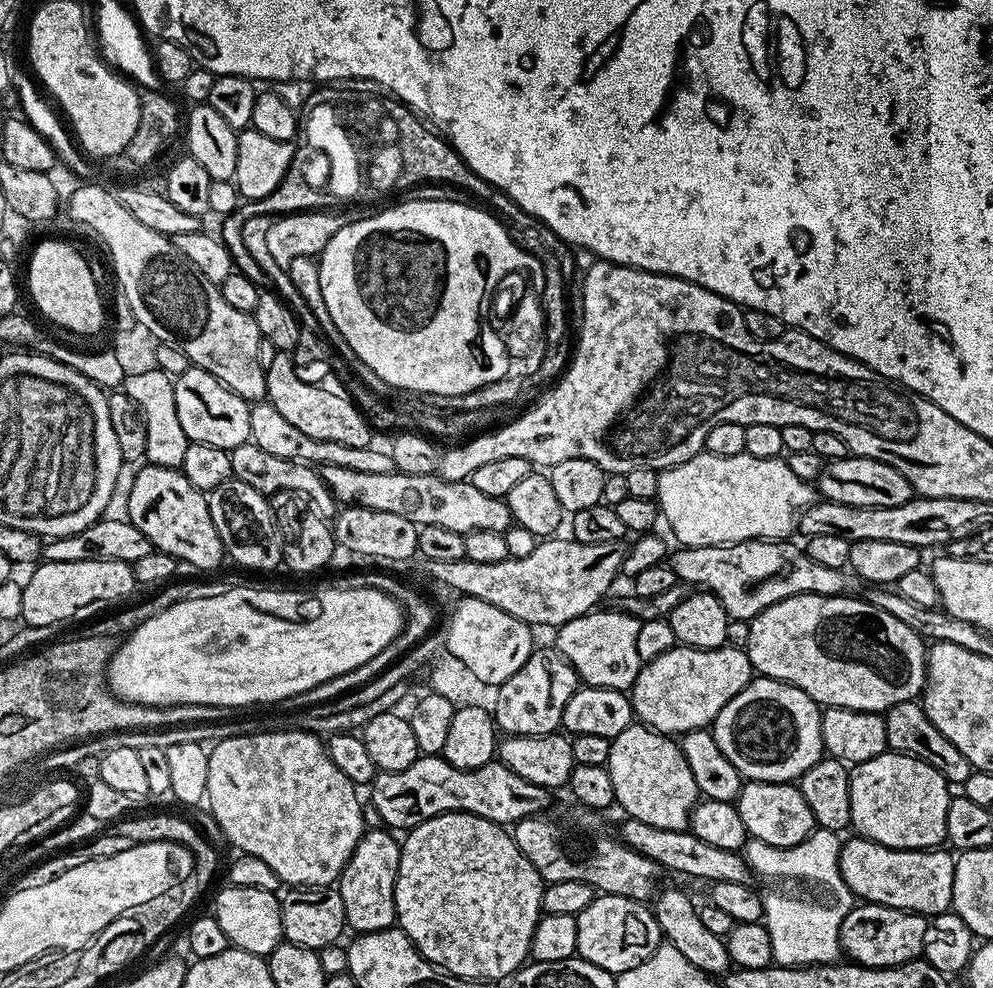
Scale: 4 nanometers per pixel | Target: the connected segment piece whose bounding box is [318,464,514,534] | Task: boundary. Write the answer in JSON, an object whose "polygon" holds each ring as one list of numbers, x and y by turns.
{"polygon":[[321,464,318,474,324,480,324,485,332,491,332,496,340,506,359,506,370,510,382,510,386,514,399,514,406,522,414,522,418,526,446,526,446,530,458,533,476,532,478,530,494,530,507,532,513,527,514,521,507,503,499,496,482,494,468,480,445,480,438,474,423,476,422,474,406,474,395,470,386,474,362,474,362,470,346,470,342,466]]}

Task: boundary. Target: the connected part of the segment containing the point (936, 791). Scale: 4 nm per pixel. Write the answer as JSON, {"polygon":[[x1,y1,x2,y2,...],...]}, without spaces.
{"polygon":[[889,750,878,758,855,765,848,781,851,827,856,828,859,835,887,848,931,850,947,841,946,810,953,793,948,781,934,770,934,766,926,766,926,762,918,758]]}

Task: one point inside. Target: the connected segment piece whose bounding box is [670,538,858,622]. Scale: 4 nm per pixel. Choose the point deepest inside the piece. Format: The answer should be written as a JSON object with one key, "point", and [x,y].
{"point":[750,576]}

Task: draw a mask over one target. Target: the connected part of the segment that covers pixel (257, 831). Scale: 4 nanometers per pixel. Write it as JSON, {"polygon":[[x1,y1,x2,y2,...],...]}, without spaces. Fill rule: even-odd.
{"polygon":[[288,728,285,732,267,732,261,730,258,732,250,732,246,736,231,736,225,740,217,740,211,745,208,761,210,762,210,774,208,775,208,794,206,804,212,807,212,816,216,819,218,827,224,831,224,836,239,850,243,855,253,856,254,858,262,858,262,862,266,862,266,866,270,866,270,870,274,870,274,874,278,874,281,885,291,886,292,888,326,888,335,885,340,878,340,872,348,865,350,854,354,854,354,846,358,846,358,842,364,837,366,825,364,825,364,812,360,809,360,796,357,785,350,782,350,778,346,778,346,774,342,774,342,770,338,770,338,766,334,766,334,762,330,762,330,756,325,744,315,732,301,730,296,728]]}

